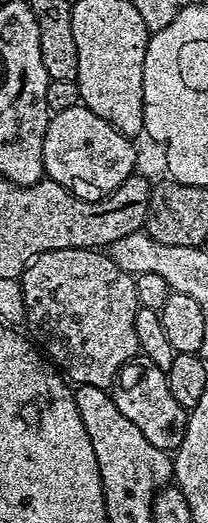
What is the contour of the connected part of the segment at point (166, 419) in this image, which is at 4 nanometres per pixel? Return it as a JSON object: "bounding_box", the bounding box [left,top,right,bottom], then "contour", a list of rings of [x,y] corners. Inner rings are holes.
{"bounding_box":[112,355,187,454],"contour":[[[139,355],[137,358],[130,360],[118,372],[117,378],[112,385],[112,395],[116,402],[116,410],[128,418],[128,422],[133,422],[139,428],[140,434],[152,442],[167,454],[173,453],[184,442],[186,433],[187,409],[172,398],[172,390],[168,390],[168,378],[166,372],[156,366],[147,356]]]}

